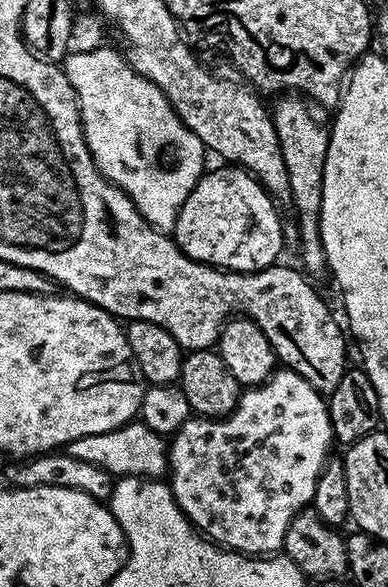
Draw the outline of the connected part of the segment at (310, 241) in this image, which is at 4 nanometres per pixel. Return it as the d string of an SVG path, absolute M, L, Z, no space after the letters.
M286 93L275 107L272 107L272 118L276 137L284 153L284 165L288 165L290 174L290 197L292 207L298 210L298 235L302 238L301 270L307 276L315 277L327 270L326 254L322 244L322 234L318 218L322 215L322 178L324 161L330 144L330 127L322 120L323 108L315 105L305 97Z

